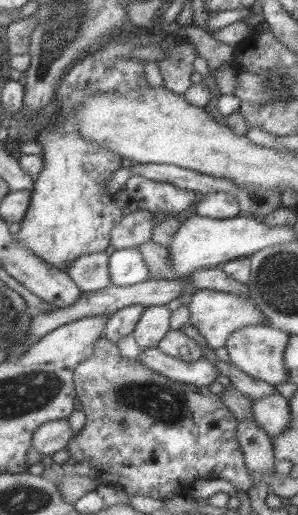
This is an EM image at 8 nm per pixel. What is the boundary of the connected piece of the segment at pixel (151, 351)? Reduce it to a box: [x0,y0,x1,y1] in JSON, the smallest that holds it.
[138,346,221,386]

